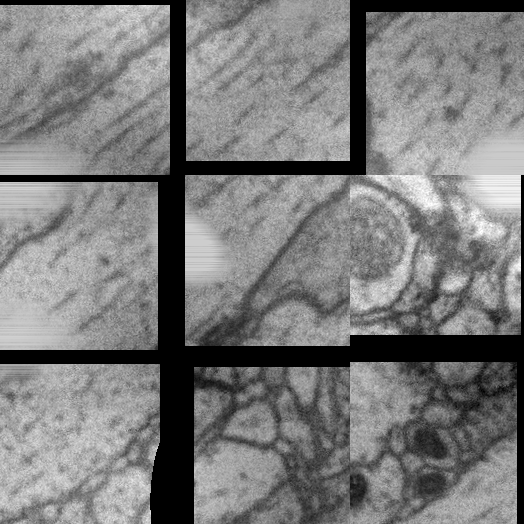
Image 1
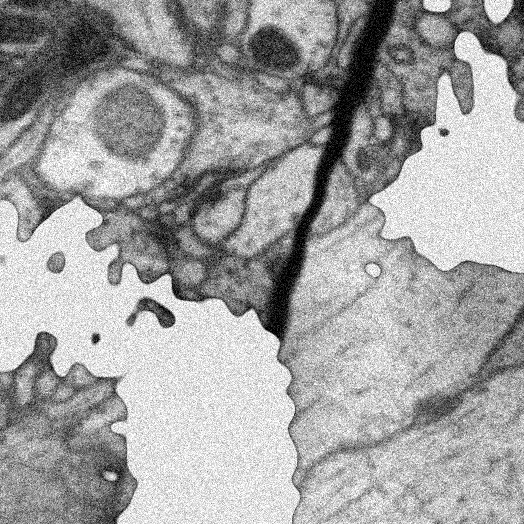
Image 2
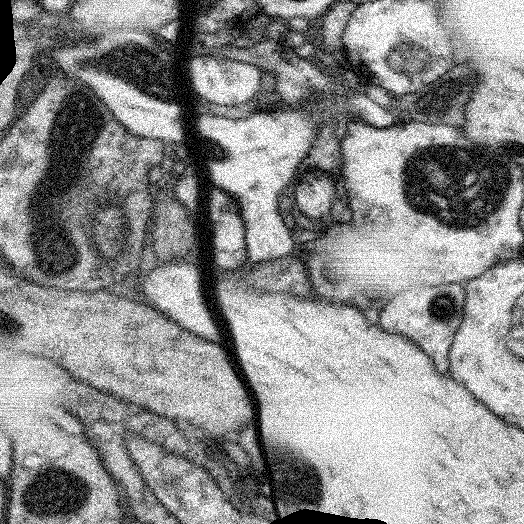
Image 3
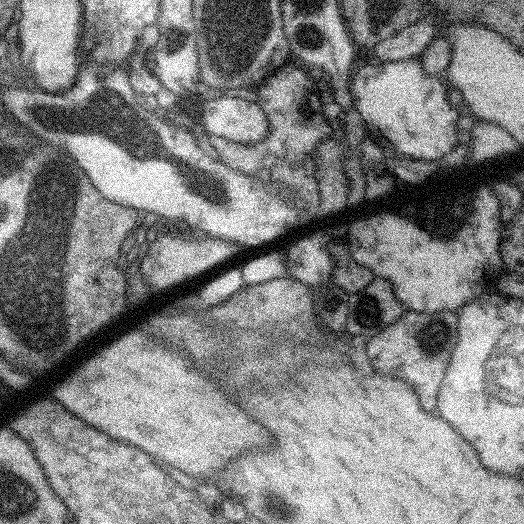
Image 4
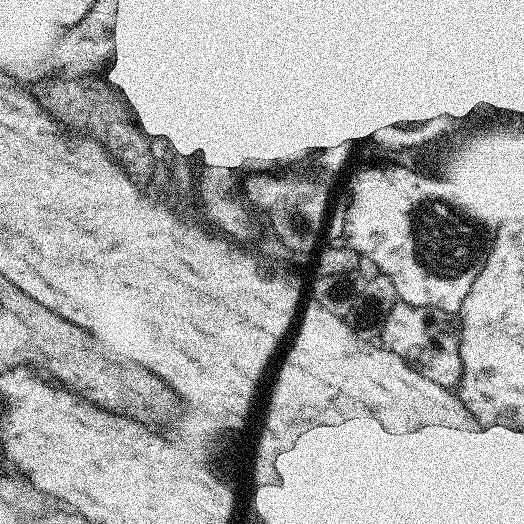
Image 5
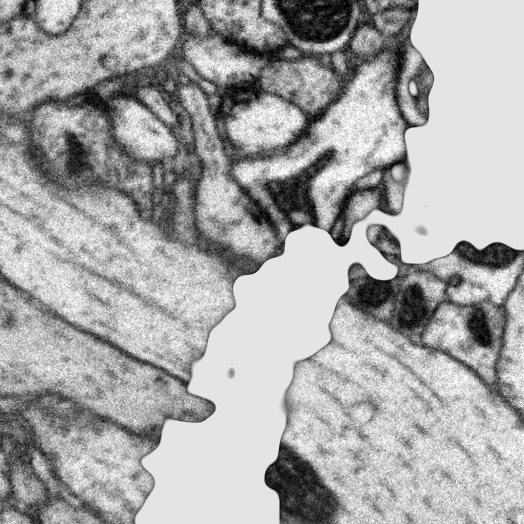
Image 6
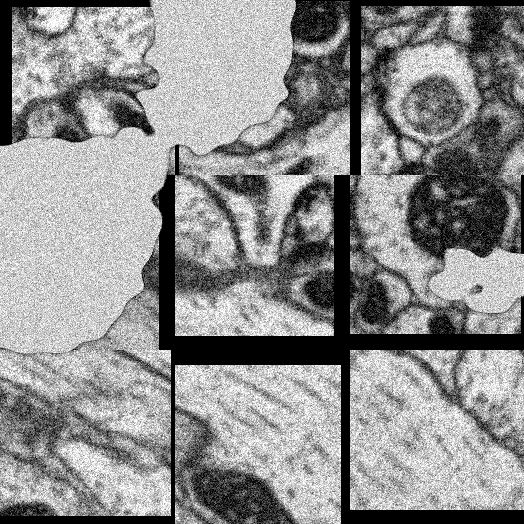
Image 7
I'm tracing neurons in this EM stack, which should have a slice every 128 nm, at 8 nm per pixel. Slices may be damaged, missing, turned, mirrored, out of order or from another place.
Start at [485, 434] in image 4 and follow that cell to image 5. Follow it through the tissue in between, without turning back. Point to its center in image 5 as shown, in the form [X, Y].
[505, 365]

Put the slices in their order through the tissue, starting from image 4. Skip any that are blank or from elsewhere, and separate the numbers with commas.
4, 3, 7, 6, 5, 1, 2

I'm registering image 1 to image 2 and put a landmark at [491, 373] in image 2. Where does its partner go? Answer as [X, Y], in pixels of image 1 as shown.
[271, 291]

